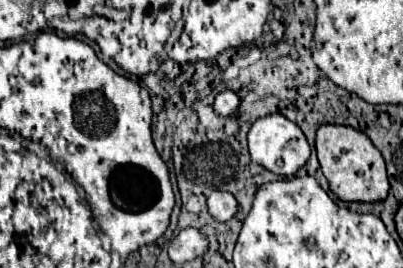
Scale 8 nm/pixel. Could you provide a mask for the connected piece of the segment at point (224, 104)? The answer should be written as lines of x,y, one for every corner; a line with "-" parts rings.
223,90
223,92
219,92
217,98
215,98
215,102
213,102
215,114
219,114
219,116
223,116
223,118
229,116
229,114
233,114
237,108
239,108
239,96
237,96
233,90

